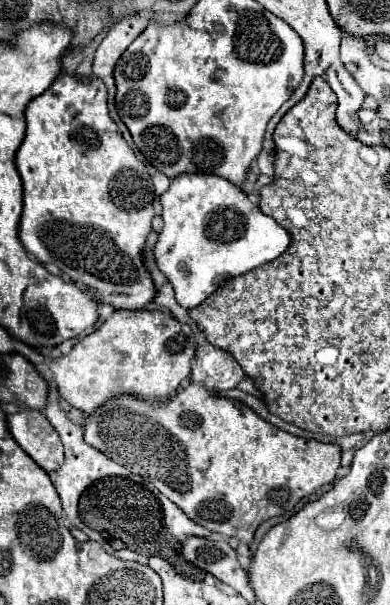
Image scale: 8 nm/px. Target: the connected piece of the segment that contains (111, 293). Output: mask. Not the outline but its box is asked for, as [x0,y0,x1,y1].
[16,76,156,310]

